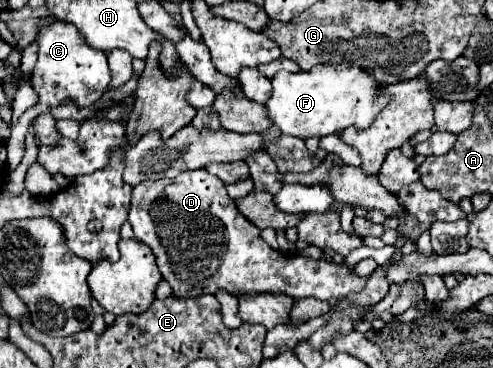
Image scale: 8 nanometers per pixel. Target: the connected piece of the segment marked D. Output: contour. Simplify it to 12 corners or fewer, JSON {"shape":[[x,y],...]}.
{"shape":[[206,169],[132,189],[176,297],[340,299],[366,277],[266,245]]}

